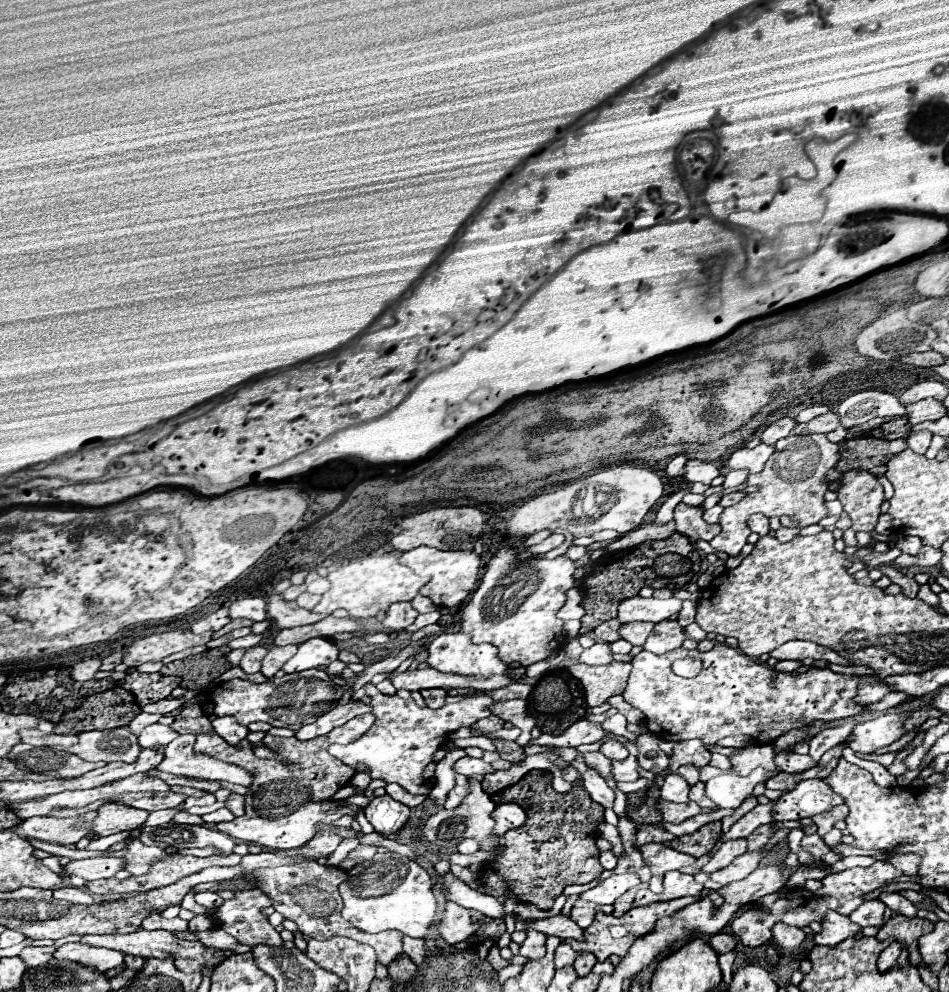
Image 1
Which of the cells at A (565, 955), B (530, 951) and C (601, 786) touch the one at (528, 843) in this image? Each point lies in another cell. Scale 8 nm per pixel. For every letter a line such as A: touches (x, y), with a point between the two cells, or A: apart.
A: apart
B: apart
C: touches (590, 797)

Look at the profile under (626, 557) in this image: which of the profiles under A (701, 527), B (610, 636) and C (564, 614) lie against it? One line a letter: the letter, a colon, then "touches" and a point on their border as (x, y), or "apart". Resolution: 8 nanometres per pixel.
A: touches (682, 534)
B: touches (601, 623)
C: touches (581, 604)

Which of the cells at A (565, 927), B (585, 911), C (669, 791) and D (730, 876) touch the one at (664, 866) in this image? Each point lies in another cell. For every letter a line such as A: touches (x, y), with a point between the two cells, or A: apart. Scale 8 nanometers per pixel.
A: apart
B: apart
C: apart
D: apart

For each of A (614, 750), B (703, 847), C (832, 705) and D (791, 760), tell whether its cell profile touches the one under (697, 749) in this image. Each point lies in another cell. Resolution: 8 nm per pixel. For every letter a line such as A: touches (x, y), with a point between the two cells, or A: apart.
A: apart
B: apart
C: touches (691, 739)
D: apart

